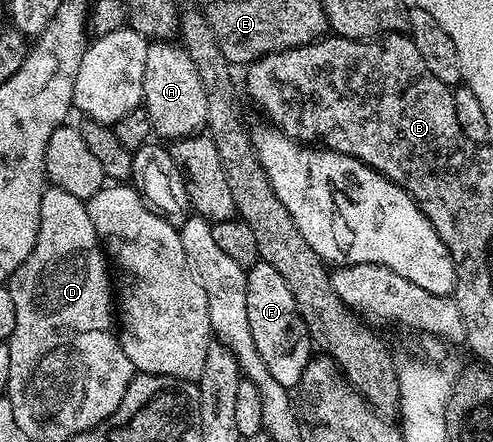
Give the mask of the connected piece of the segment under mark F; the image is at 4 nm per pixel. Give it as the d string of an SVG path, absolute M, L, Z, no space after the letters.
M260 260L247 270L245 308L249 312L253 344L257 344L257 352L261 352L261 360L265 360L265 368L269 368L273 380L288 388L298 387L305 368L311 363L313 343L297 308L297 300L293 300L293 292L289 292L289 284L285 284L273 264Z

